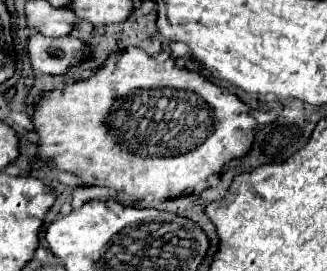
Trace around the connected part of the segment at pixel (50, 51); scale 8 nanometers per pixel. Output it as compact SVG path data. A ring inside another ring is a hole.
M38 33L30 37L28 51L34 71L48 75L66 75L70 67L86 59L88 43L76 37L52 39Z

